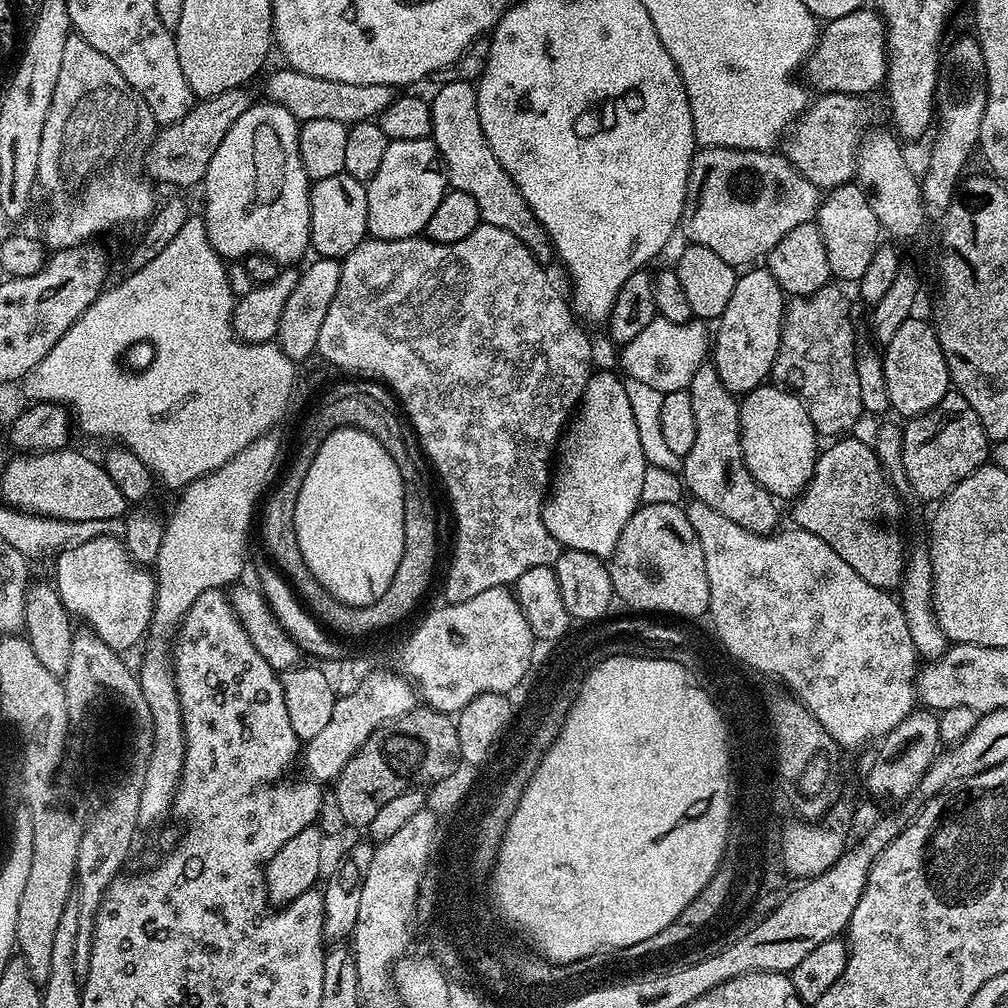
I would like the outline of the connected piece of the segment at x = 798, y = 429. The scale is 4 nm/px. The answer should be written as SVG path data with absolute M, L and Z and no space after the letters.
M765 382L752 392L743 393L739 406L741 454L750 474L776 498L799 496L814 474L818 455L818 447L816 448L818 433L814 422L810 422L810 414L806 410L806 406L793 392L789 392L788 389L779 387L772 382Z

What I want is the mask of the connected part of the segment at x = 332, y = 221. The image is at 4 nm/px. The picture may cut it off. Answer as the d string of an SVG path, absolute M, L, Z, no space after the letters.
M342 171L315 181L308 189L310 248L317 257L343 261L368 236L368 190L365 181Z

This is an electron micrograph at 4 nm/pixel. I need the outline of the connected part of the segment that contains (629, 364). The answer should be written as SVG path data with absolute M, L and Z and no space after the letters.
M693 322L690 324L680 324L676 328L652 328L646 326L646 330L640 331L629 344L623 345L620 360L624 363L627 379L637 380L645 386L654 386L654 390L659 392L682 392L687 389L694 378L694 374L706 363L710 356L710 332L703 323Z

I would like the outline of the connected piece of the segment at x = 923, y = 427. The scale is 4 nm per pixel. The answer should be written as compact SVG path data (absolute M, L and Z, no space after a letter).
M949 390L942 402L938 402L938 406L934 406L926 414L911 417L903 425L902 431L902 466L909 489L913 493L916 491L924 500L932 500L931 502L943 500L946 493L954 490L958 482L962 482L962 478L985 467L987 460L984 459L987 456L989 459L990 456L990 441L982 430L982 422L978 422L978 414L974 414L970 402L966 402L966 398L962 398L962 394L955 390Z

